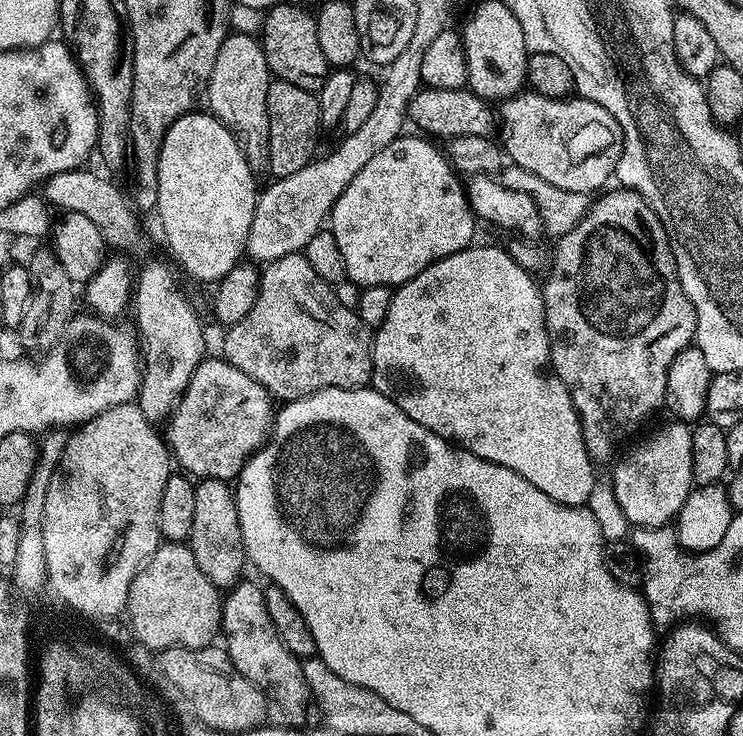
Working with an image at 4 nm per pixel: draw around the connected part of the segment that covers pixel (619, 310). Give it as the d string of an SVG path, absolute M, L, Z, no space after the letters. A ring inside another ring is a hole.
M627 190L605 191L600 201L591 205L590 211L574 230L570 230L565 236L559 237L558 250L554 256L553 265L547 275L548 281L543 281L542 291L544 293L544 309L546 310L546 326L548 327L548 341L552 358L550 361L551 371L555 372L558 379L564 383L570 398L574 402L576 412L580 416L580 425L584 431L586 448L593 462L600 460L611 461L617 455L616 447L643 422L647 416L655 414L664 404L666 394L666 378L670 370L670 362L678 356L681 350L689 347L696 339L696 315L690 298L680 285L678 270L674 262L673 251L670 250L668 235L661 224L661 220L654 214L652 208L636 192Z

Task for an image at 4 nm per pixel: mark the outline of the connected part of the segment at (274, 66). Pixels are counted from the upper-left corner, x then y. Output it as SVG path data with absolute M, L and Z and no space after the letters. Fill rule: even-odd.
M277 2L263 13L262 31L258 39L264 47L268 70L275 79L290 82L293 86L302 86L302 90L319 93L330 66L326 62L326 54L322 54L322 46L318 43L318 26L311 11L307 12L296 4Z

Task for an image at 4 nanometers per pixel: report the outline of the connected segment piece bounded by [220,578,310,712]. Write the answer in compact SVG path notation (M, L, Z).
M241 579L239 584L232 585L223 597L220 606L223 647L230 662L234 662L238 674L250 678L250 682L265 689L275 703L277 700L282 707L296 712L310 700L304 665L298 657L290 654L290 650L286 650L282 638L278 638L278 630L274 630L274 622L270 622L270 614L266 610L264 588L248 579Z

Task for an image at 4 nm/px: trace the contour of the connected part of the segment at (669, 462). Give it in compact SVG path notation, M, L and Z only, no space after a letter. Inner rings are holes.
M684 422L671 423L646 437L641 444L634 445L624 457L621 455L615 461L616 469L610 483L629 525L638 528L671 525L693 490L692 428Z

